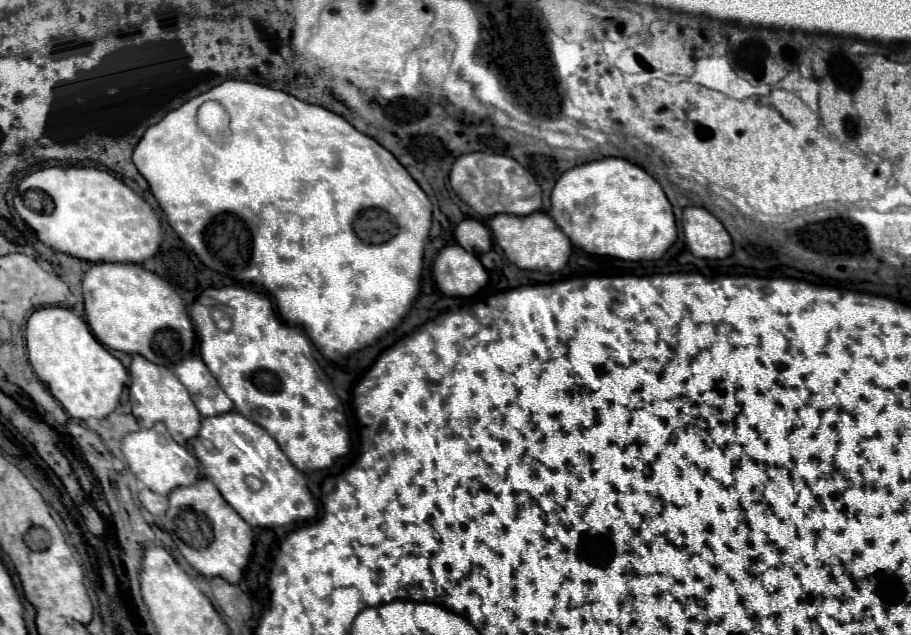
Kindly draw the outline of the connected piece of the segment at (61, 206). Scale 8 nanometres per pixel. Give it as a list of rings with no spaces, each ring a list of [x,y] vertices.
[[[49,166],[31,172],[21,180],[13,206],[43,244],[87,262],[141,264],[161,244],[161,222],[153,208],[119,178],[99,168]]]

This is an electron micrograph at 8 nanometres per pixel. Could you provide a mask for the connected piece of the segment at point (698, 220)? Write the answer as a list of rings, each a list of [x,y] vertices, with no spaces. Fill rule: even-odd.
[[[689,206],[683,210],[683,234],[687,248],[697,258],[727,258],[733,250],[731,236],[723,224],[705,208]]]

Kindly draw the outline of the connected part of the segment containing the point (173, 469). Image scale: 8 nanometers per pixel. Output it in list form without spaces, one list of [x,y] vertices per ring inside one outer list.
[[[155,424],[149,430],[137,430],[123,438],[121,442],[123,456],[129,464],[129,470],[153,492],[169,494],[179,486],[191,486],[199,478],[199,462],[193,454],[187,452],[185,446],[179,446],[167,432],[163,424]]]

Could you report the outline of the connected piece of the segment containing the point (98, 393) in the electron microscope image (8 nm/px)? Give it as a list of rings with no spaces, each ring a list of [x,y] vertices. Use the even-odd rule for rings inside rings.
[[[43,306],[35,310],[27,320],[25,340],[35,374],[69,416],[79,420],[103,418],[119,404],[119,396],[127,382],[127,370],[95,340],[85,320],[73,314],[71,308]]]

